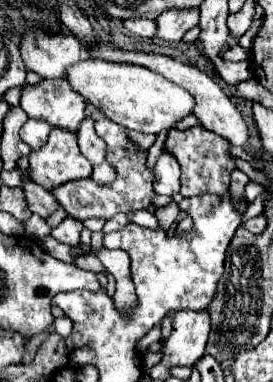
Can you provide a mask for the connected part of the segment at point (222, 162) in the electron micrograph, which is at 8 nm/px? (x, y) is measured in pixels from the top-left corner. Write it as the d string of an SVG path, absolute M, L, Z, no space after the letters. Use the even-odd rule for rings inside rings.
M194 126L184 132L174 128L170 130L170 136L166 140L166 150L176 154L178 164L182 168L182 176L180 176L182 196L188 198L188 196L198 196L206 192L222 194L228 190L230 172L236 168L236 160L228 156L228 142L222 136L216 136L214 132L208 132L202 126Z

